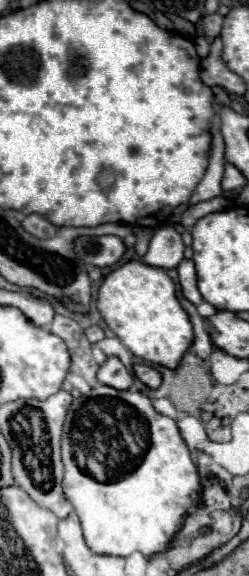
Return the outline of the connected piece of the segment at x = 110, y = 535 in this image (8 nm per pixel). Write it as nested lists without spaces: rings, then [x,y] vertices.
[[[96,386],[92,388],[86,396],[80,396],[72,402],[70,410],[68,410],[68,416],[66,416],[66,422],[64,422],[64,434],[62,434],[62,462],[64,462],[64,468],[66,468],[66,474],[64,474],[64,482],[62,482],[62,488],[64,488],[64,494],[66,498],[72,502],[78,518],[80,518],[80,524],[82,524],[82,530],[84,530],[84,540],[88,544],[88,548],[100,556],[130,556],[132,552],[142,552],[144,558],[152,558],[160,552],[166,552],[168,550],[168,544],[170,540],[180,532],[180,528],[184,526],[184,520],[188,518],[188,514],[196,508],[196,502],[194,502],[194,494],[196,492],[202,492],[202,480],[198,476],[198,468],[196,464],[192,462],[192,456],[190,456],[190,450],[184,442],[184,438],[180,436],[180,430],[176,426],[176,422],[168,416],[162,416],[154,410],[152,406],[152,400],[140,392],[132,392],[132,390],[126,390],[126,392],[118,392],[110,386]]]

